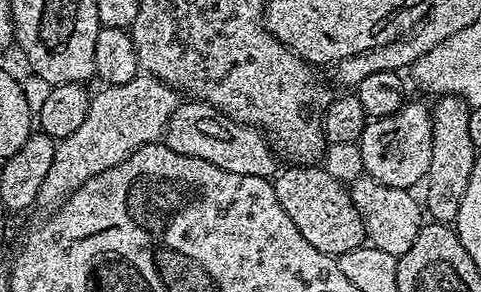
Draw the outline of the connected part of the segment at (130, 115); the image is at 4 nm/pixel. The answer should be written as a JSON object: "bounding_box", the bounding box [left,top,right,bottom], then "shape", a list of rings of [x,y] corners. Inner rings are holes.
{"bounding_box":[36,73,179,213],"shape":[[[144,73],[121,85],[105,85],[100,89],[102,91],[89,100],[83,125],[79,125],[71,137],[57,143],[51,169],[47,169],[47,177],[43,177],[43,185],[39,185],[37,194],[36,206],[42,207],[45,213],[56,211],[75,189],[91,177],[119,165],[137,148],[158,142],[179,102],[178,92],[153,75]]]}

